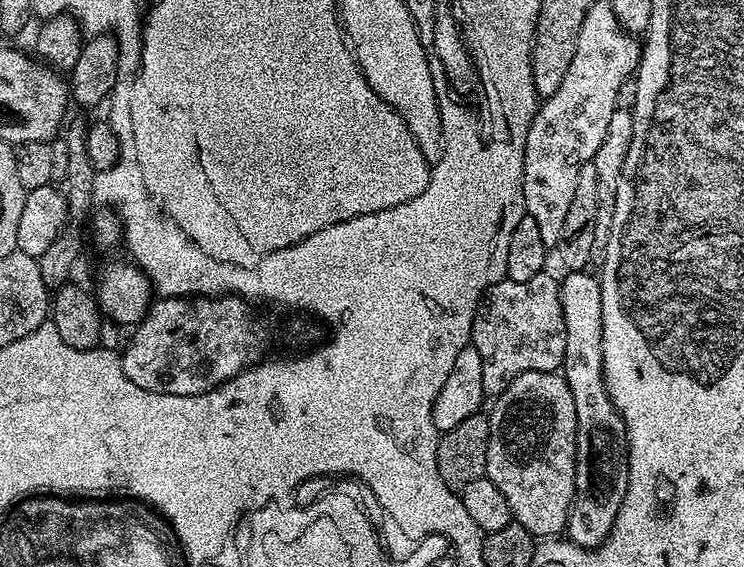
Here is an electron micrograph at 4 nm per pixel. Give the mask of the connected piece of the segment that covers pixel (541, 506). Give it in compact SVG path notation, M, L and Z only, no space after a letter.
M527 372L516 376L502 395L495 397L492 412L487 413L490 442L486 450L484 476L506 498L512 519L533 538L556 538L568 527L568 513L576 497L576 427L578 414L574 412L574 394L560 372Z

